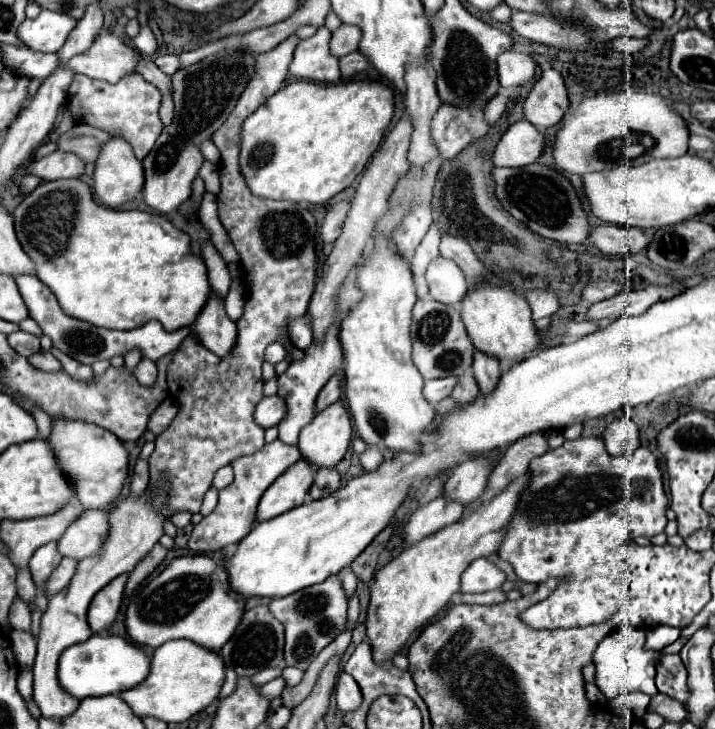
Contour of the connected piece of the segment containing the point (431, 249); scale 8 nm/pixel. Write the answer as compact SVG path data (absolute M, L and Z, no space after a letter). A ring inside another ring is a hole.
M431 224L429 232L425 234L425 238L421 240L421 244L417 246L417 250L411 258L411 270L413 270L413 276L415 276L419 298L427 298L427 294L429 294L423 274L425 274L425 268L429 266L429 262L439 256L439 240L441 240L441 232L435 224Z

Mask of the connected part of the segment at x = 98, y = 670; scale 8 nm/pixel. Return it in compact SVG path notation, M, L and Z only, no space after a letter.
M93 634L89 640L69 646L59 660L59 682L61 686L83 700L89 696L107 696L119 694L141 684L149 676L149 656L147 652L129 642L127 638L113 634Z

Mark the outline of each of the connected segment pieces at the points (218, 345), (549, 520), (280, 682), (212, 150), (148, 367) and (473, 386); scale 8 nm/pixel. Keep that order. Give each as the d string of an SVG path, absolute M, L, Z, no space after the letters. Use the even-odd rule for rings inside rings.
M209 294L209 300L201 308L195 324L195 334L199 336L201 344L215 352L217 356L227 356L237 340L237 326L235 322L225 314L223 300L217 298L217 294Z
M581 436L565 442L557 450L547 450L543 456L533 458L529 462L529 474L531 480L519 494L517 508L497 554L515 568L515 574L521 580L537 582L547 578L565 578L565 582L561 582L549 598L527 608L520 618L537 630L599 624L607 620L627 596L621 582L615 582L615 573L603 570L607 554L617 550L625 540L633 540L637 536L651 538L667 526L665 508L669 500L663 492L659 460L643 446L629 454L611 458L601 438Z
M279 676L279 678L263 684L263 686L259 688L259 694L265 696L267 700L273 700L273 698L277 698L277 696L283 692L283 688L285 688L285 680Z
M211 138L207 140L207 142L203 142L201 144L201 154L203 154L203 158L205 160L209 160L209 162L219 162L219 158L221 158L221 154L219 154L219 150L217 150L217 146L211 142Z
M143 358L143 360L135 366L133 374L135 374L135 378L137 378L143 386L151 386L151 384L155 382L155 378L157 378L157 366L155 366L155 362Z
M463 374L457 382L457 386L453 388L453 398L459 402L459 404L467 404L467 402L473 402L479 394L479 386L473 378L473 374Z

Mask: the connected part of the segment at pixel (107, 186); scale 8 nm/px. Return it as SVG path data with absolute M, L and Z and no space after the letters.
M109 138L109 142L101 146L93 172L93 190L99 202L109 208L117 208L125 204L127 200L135 198L143 190L143 166L135 158L133 148L123 138Z

